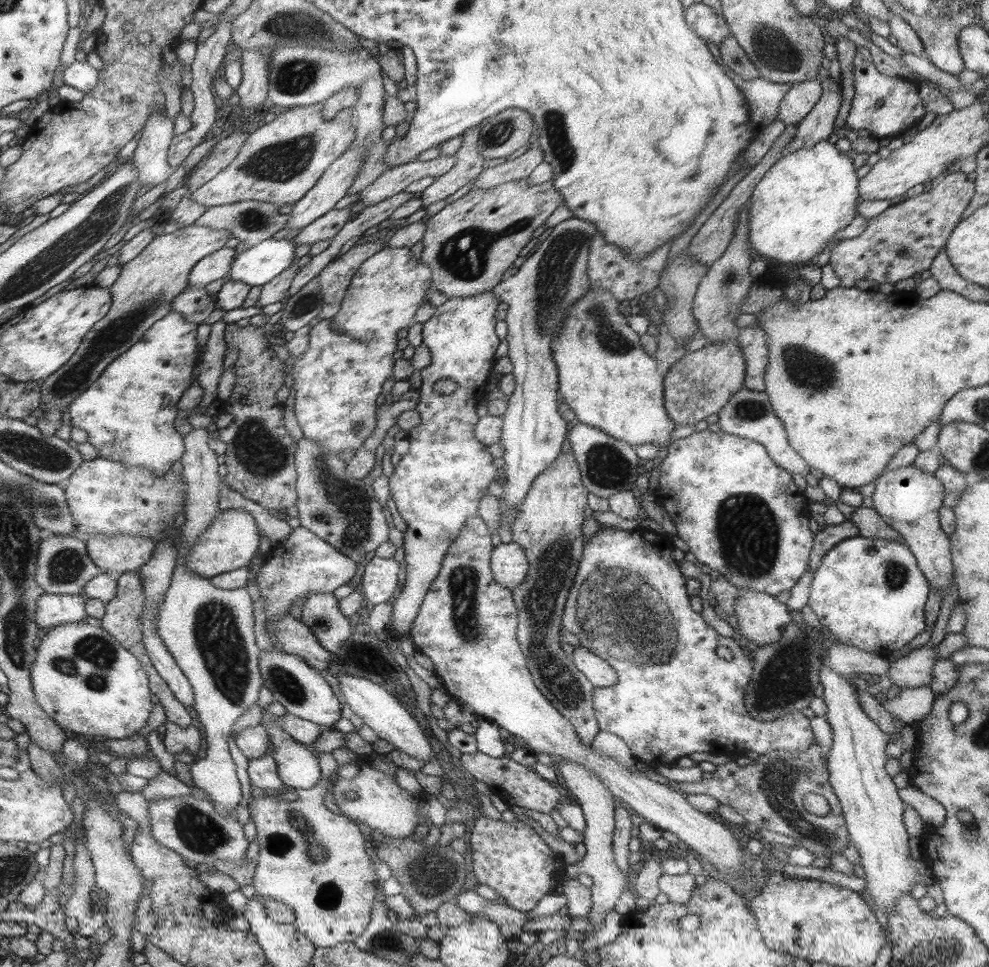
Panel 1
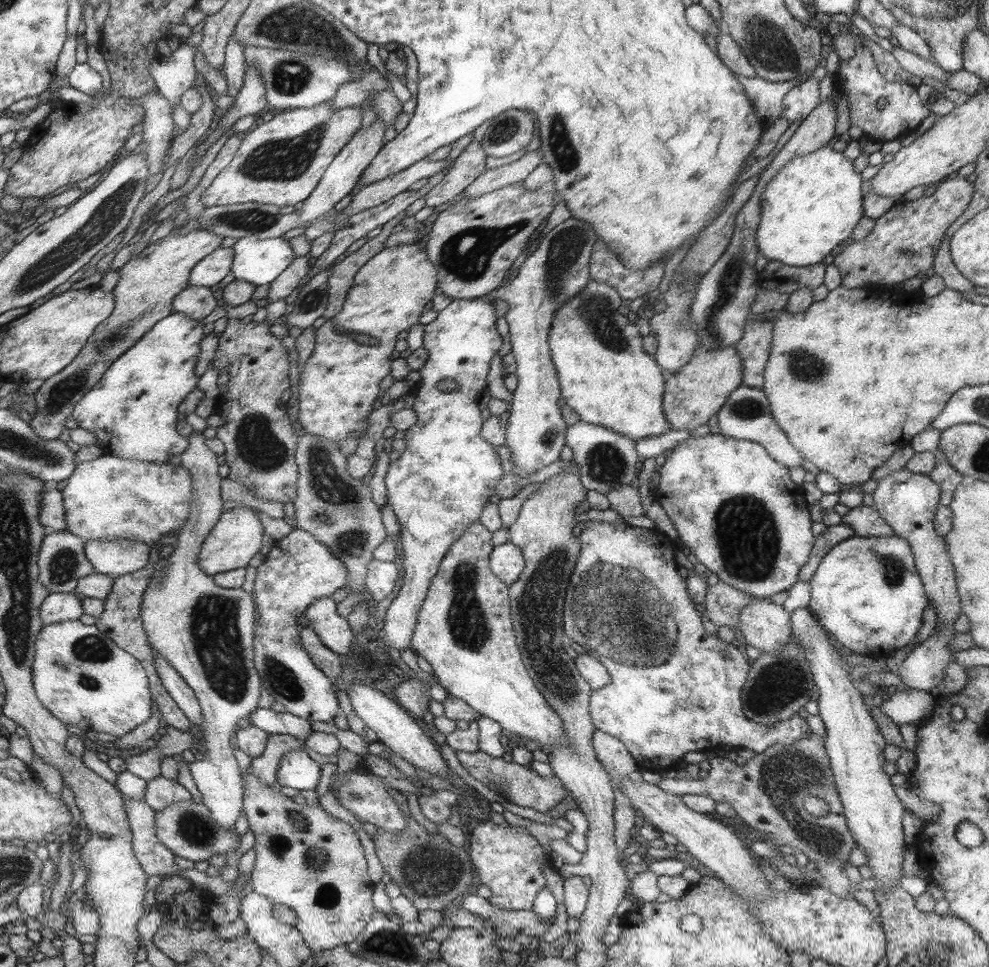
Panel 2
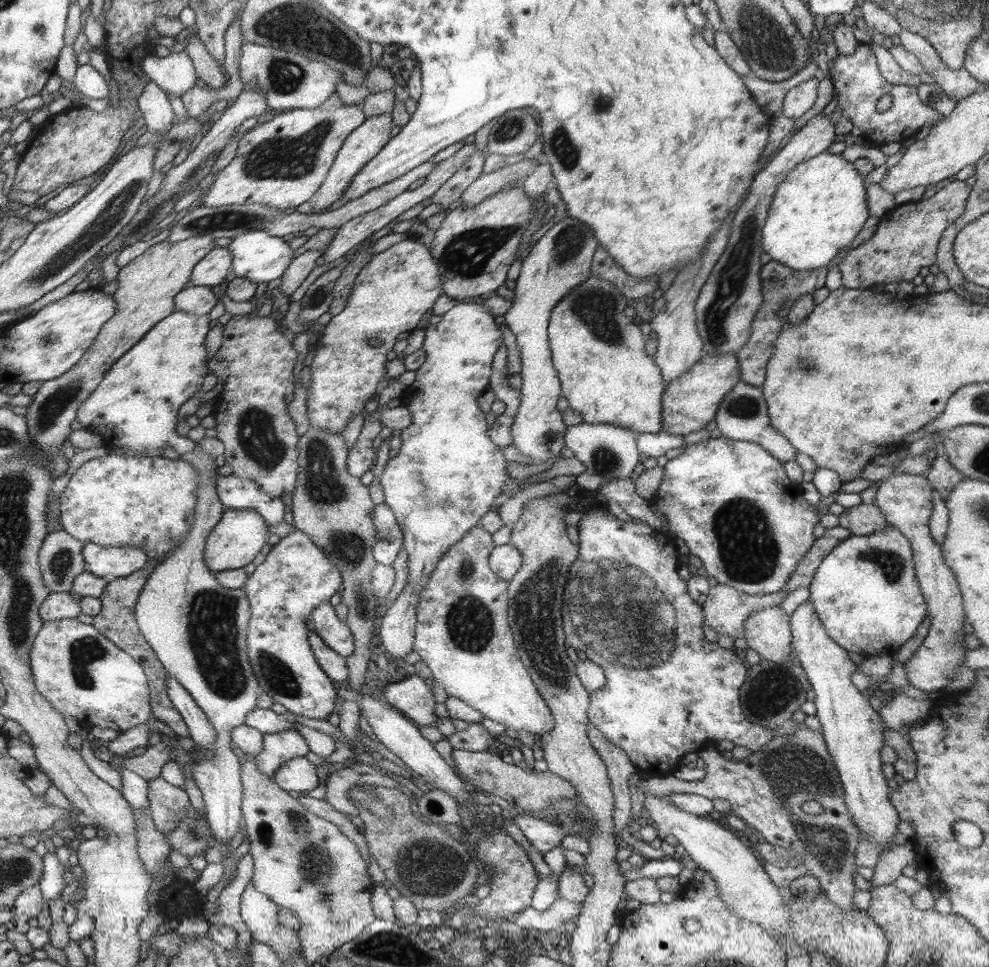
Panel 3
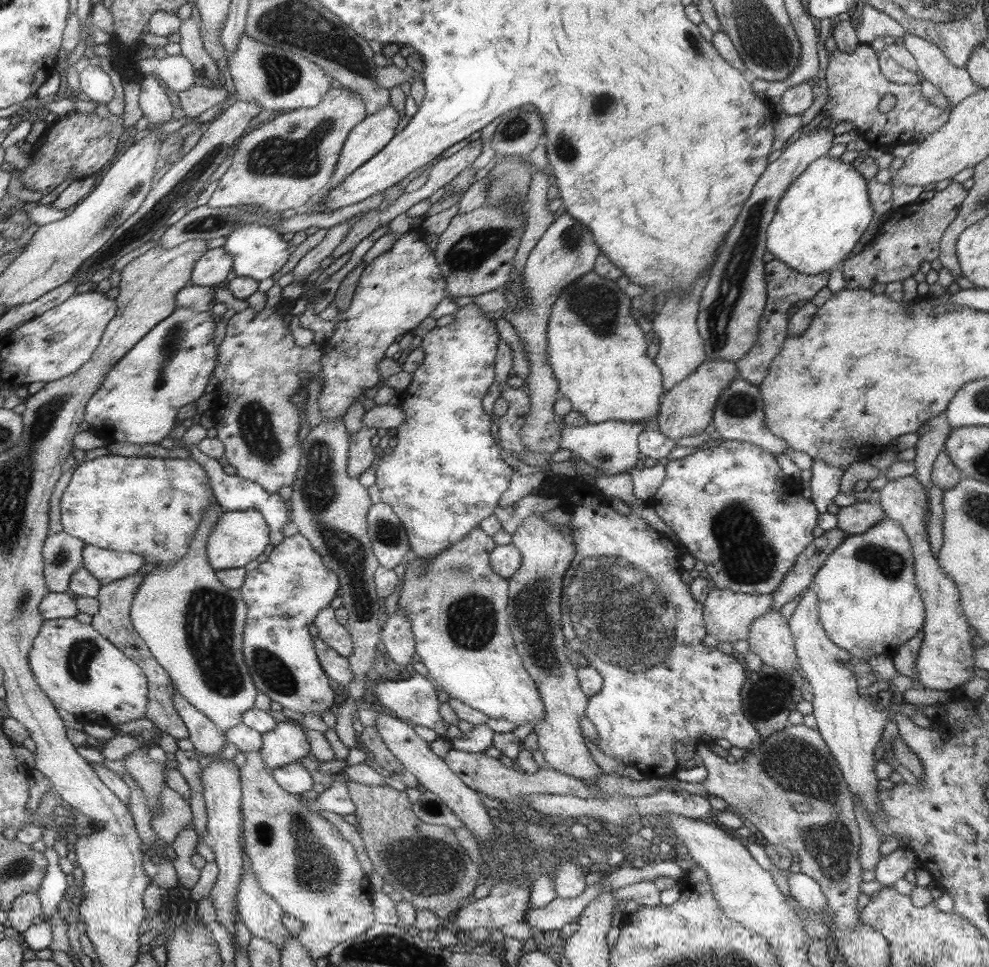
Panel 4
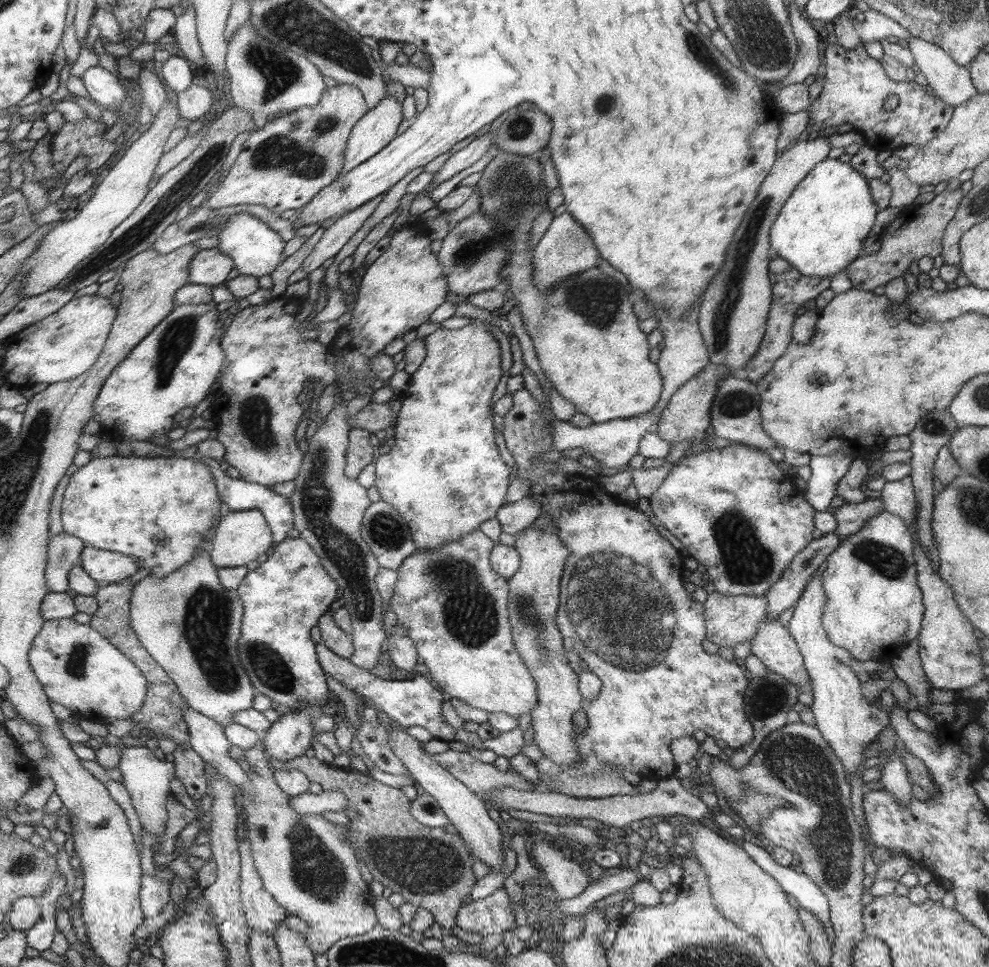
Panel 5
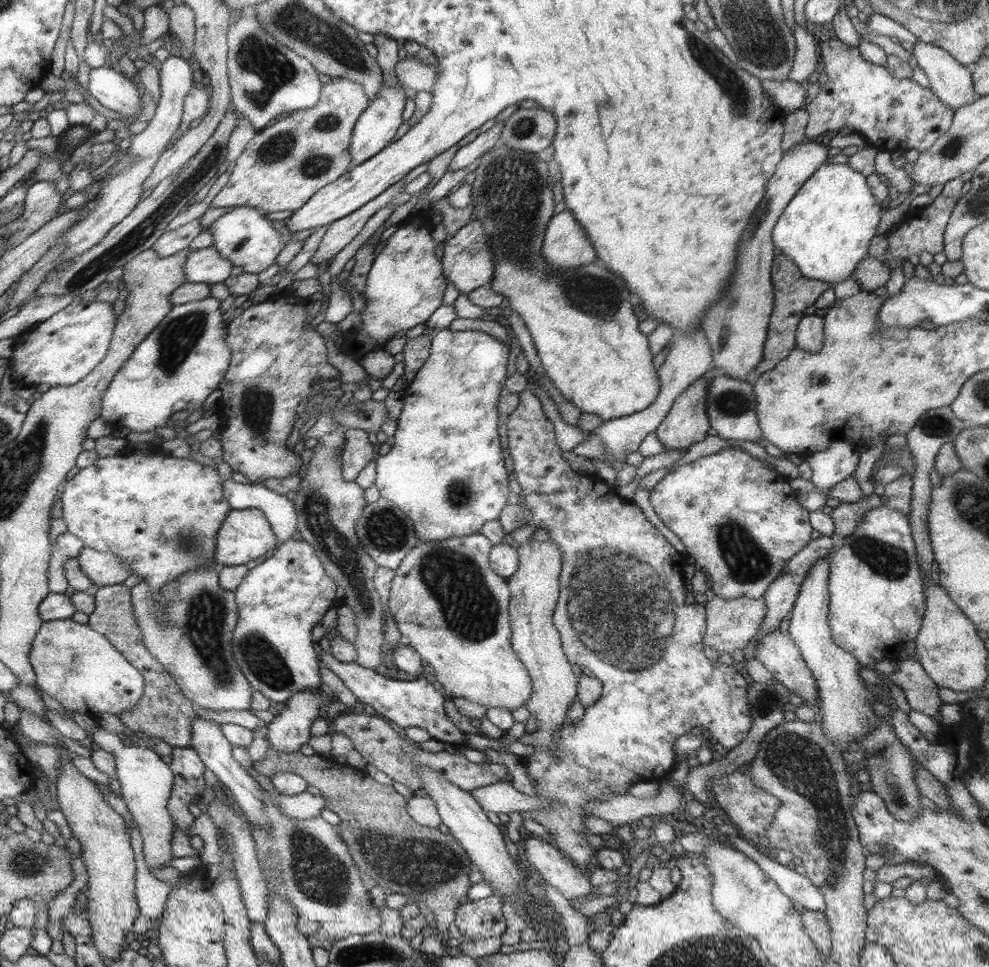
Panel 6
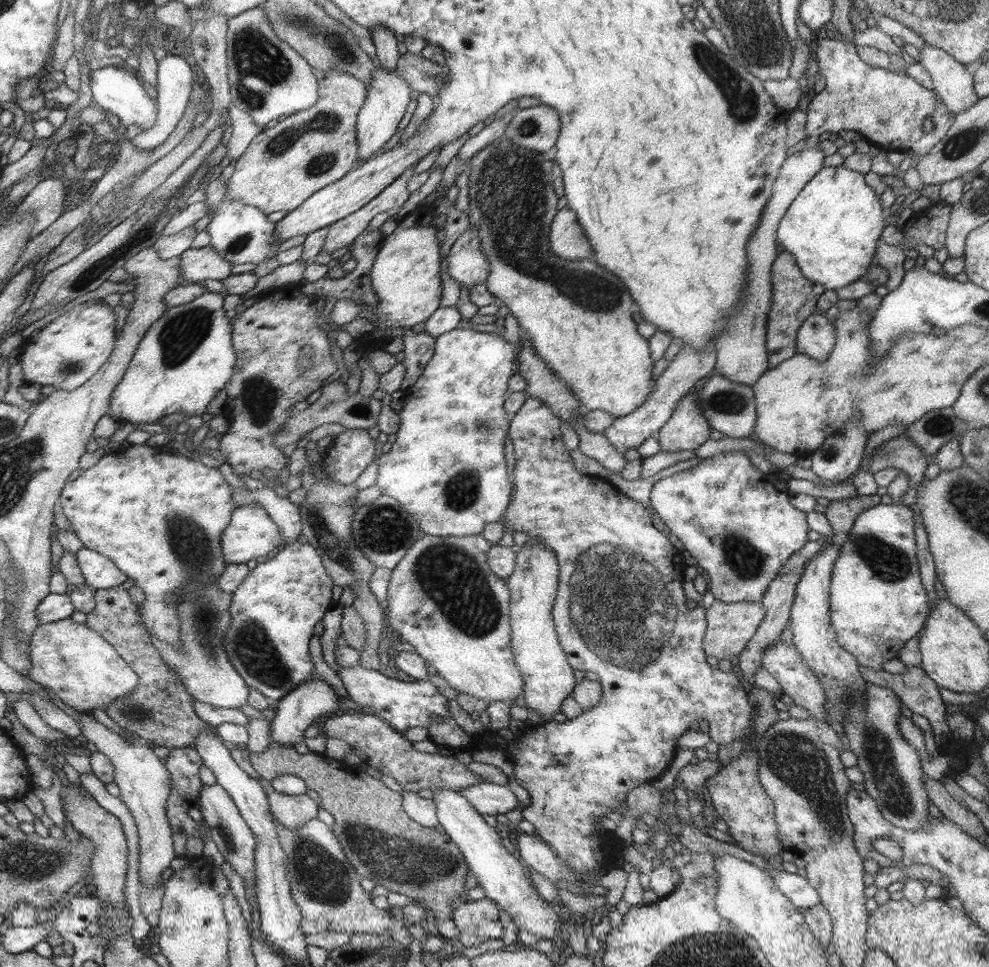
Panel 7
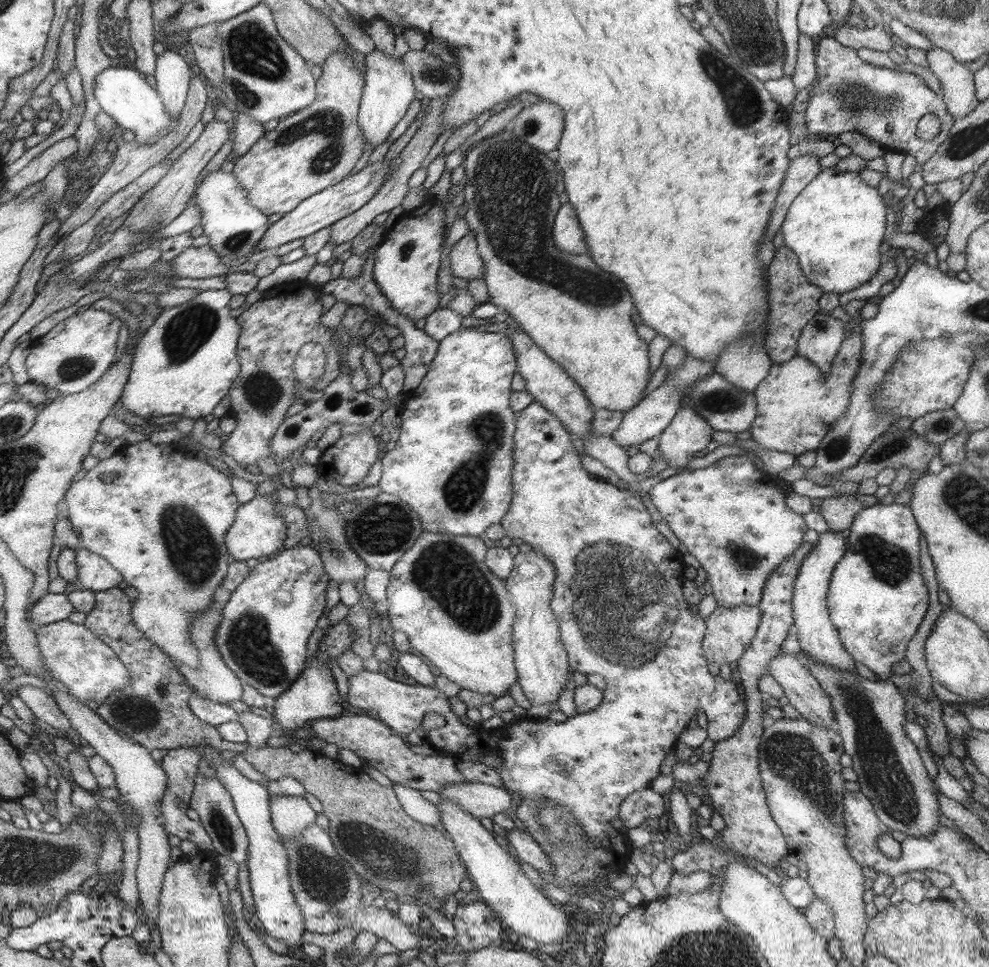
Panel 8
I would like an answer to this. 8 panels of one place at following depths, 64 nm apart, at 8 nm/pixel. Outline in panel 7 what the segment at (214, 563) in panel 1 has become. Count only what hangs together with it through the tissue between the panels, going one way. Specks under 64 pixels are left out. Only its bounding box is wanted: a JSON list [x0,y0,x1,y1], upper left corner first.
[222,502,282,564]

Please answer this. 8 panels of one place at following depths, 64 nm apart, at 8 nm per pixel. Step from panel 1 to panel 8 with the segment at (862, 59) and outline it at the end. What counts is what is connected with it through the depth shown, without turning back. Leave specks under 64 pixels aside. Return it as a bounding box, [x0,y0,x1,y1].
[804,38,954,165]

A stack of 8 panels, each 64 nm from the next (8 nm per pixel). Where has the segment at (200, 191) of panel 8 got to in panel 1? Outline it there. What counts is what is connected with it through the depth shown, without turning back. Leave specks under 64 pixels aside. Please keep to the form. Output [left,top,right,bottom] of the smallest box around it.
[230,237,296,287]

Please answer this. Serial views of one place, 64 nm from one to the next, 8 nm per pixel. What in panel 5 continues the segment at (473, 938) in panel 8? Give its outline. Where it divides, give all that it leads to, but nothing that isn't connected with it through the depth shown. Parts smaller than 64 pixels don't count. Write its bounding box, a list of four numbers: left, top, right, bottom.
[457,886,515,934]

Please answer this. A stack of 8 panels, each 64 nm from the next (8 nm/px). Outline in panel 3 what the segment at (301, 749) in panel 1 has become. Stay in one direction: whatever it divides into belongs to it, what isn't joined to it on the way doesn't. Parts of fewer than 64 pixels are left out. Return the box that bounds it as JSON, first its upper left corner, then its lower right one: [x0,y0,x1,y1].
[273,756,319,792]

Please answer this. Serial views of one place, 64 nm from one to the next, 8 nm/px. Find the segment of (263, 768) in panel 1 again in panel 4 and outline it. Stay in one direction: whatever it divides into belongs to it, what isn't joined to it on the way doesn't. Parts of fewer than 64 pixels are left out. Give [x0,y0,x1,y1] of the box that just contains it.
[261,721,313,771]

